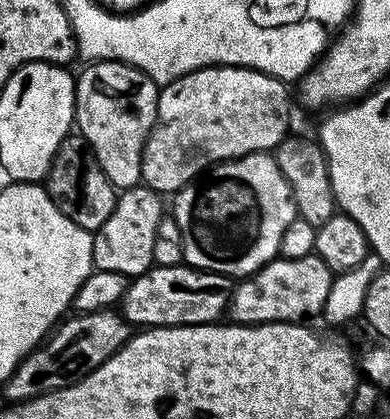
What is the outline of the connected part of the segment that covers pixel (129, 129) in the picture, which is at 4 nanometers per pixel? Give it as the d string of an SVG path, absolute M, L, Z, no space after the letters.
M99 60L77 73L74 86L74 118L77 131L92 146L104 174L115 189L139 187L142 151L154 129L158 113L159 85L148 74L119 60Z

